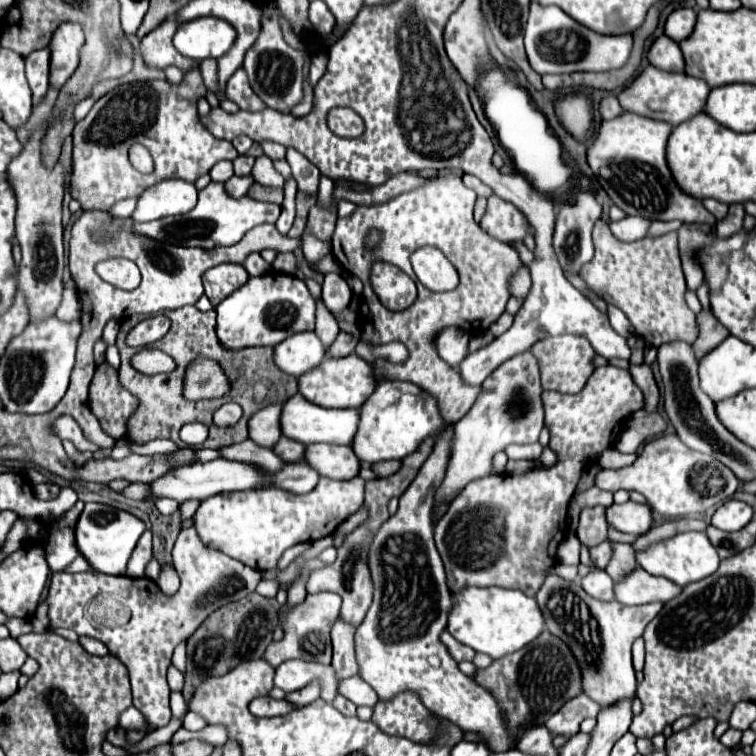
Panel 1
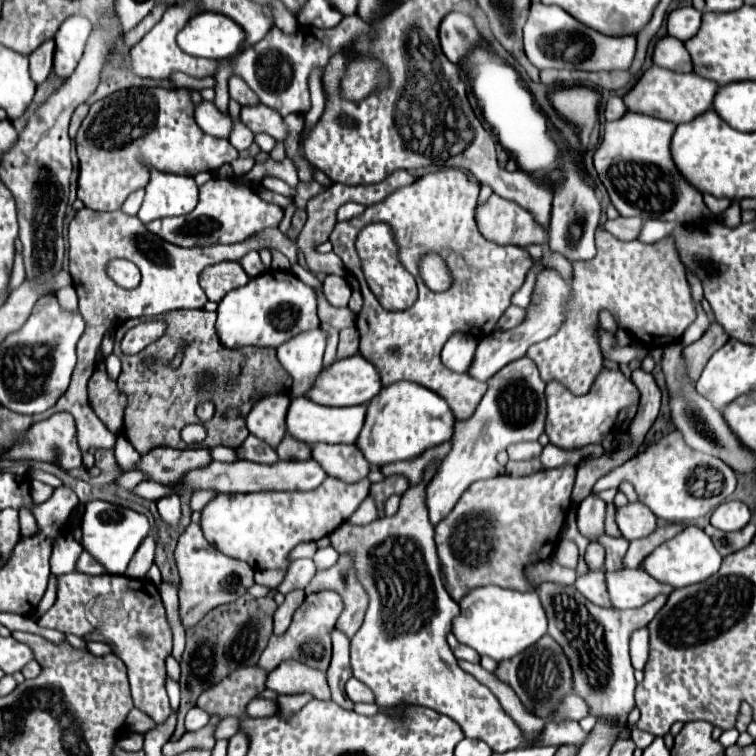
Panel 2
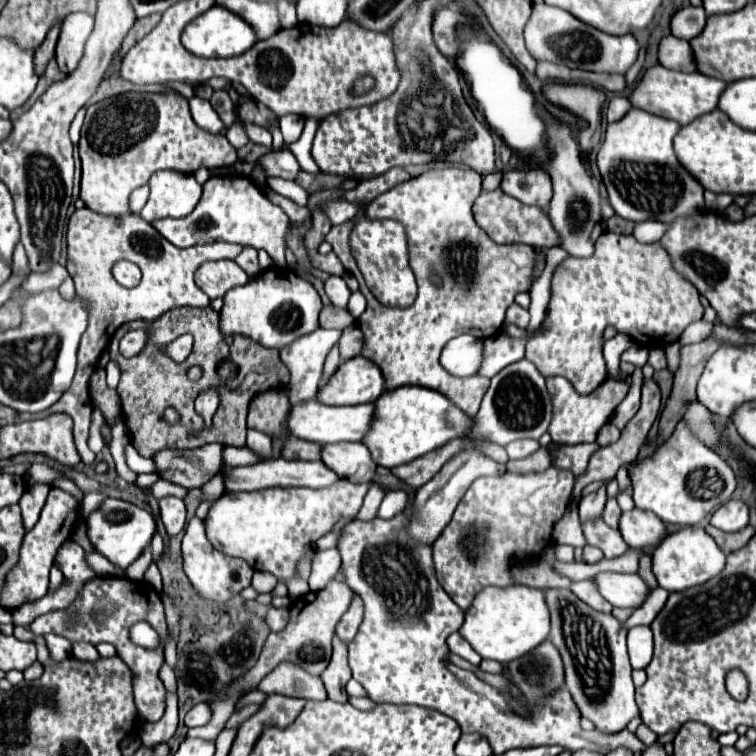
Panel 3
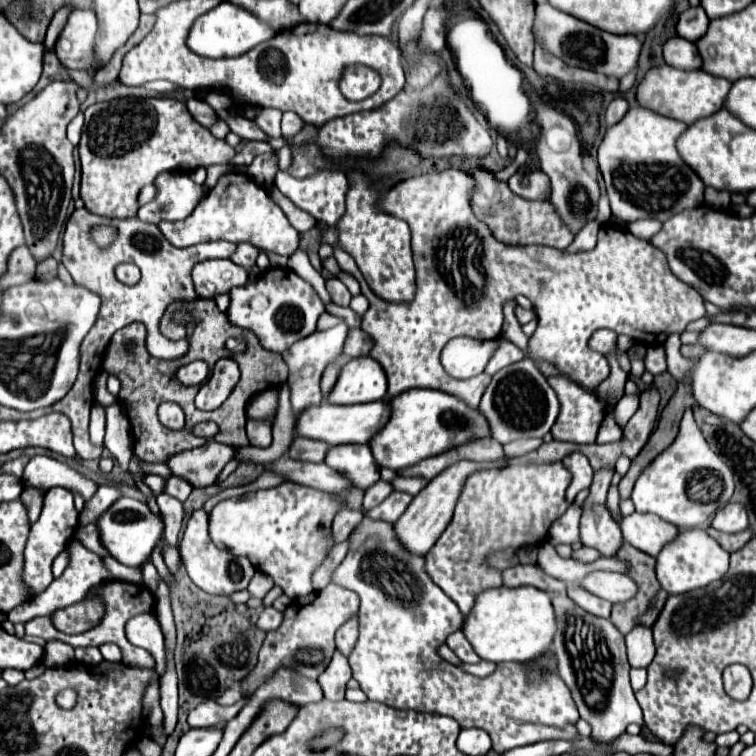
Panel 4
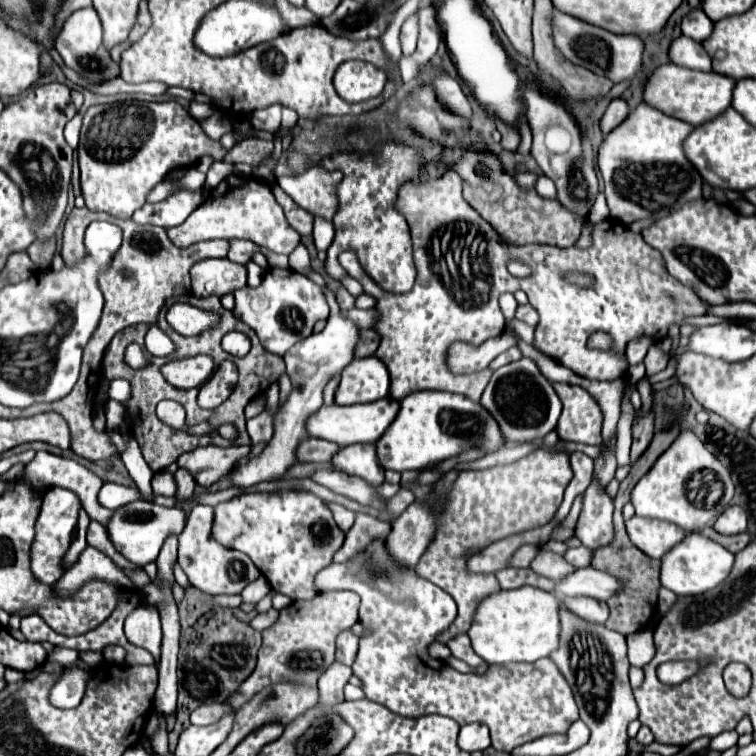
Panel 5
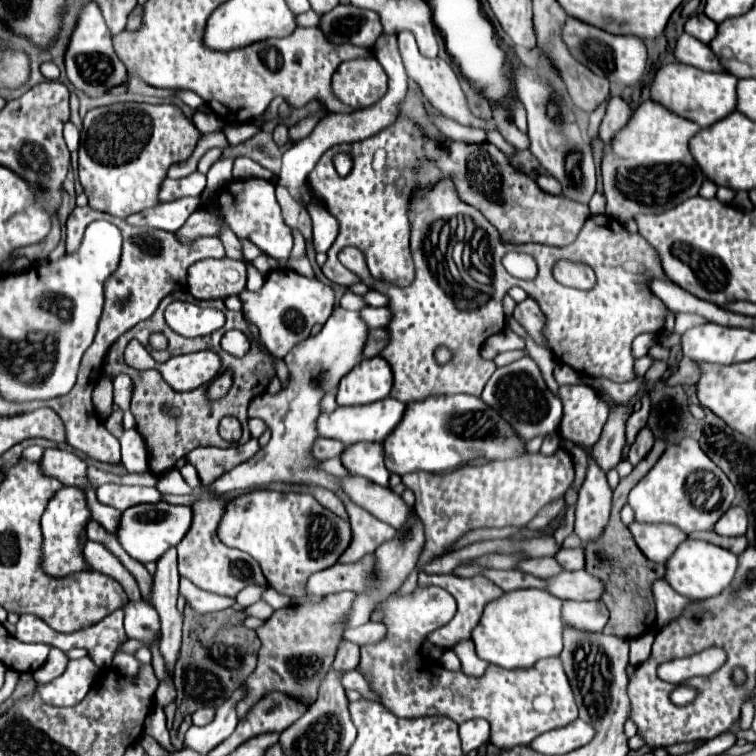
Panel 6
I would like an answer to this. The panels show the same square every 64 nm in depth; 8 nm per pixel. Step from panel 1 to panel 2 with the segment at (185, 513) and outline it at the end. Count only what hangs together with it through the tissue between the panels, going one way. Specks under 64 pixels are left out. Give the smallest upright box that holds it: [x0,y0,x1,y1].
[190,492,216,512]

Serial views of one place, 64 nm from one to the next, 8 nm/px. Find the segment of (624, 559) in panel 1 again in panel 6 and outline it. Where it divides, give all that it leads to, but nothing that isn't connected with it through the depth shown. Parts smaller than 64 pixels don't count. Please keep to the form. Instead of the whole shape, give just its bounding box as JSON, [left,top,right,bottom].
[574,456,612,544]

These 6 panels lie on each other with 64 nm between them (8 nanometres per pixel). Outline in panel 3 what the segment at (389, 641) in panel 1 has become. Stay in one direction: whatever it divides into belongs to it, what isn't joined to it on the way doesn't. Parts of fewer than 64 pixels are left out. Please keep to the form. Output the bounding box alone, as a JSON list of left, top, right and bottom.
[338,504,646,754]

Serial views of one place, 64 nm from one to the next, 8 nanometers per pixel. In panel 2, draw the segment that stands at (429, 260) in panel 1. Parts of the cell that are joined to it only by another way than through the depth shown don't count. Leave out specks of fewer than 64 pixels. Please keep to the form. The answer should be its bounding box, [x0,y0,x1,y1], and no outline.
[418,252,454,292]

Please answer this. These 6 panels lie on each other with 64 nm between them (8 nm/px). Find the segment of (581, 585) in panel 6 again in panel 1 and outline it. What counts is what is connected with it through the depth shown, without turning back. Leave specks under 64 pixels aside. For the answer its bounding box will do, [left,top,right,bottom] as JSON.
[614,568,682,606]

